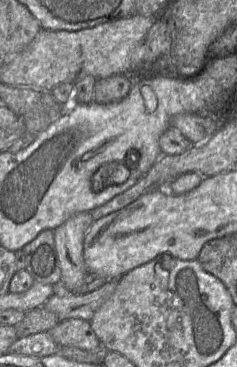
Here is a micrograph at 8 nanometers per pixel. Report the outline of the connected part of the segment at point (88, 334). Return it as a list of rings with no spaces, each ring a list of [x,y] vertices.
[[[80,318],[61,320],[47,332],[61,347],[73,346],[87,351],[101,348],[101,342],[93,331],[90,321]]]

